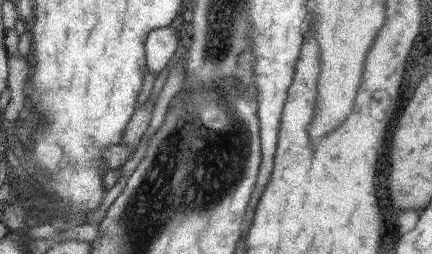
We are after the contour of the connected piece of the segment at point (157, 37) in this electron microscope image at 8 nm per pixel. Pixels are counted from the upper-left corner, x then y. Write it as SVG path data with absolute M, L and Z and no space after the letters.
M170 27L153 30L146 41L147 59L151 74L162 74L176 61L179 52L180 36Z

